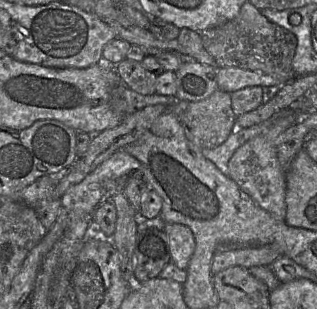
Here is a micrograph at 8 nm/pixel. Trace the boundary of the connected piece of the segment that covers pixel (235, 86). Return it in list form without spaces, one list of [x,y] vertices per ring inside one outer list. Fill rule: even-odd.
[[[237,67],[218,68],[217,81],[218,88],[228,93],[252,86],[269,87],[283,85],[283,82],[272,75]]]

